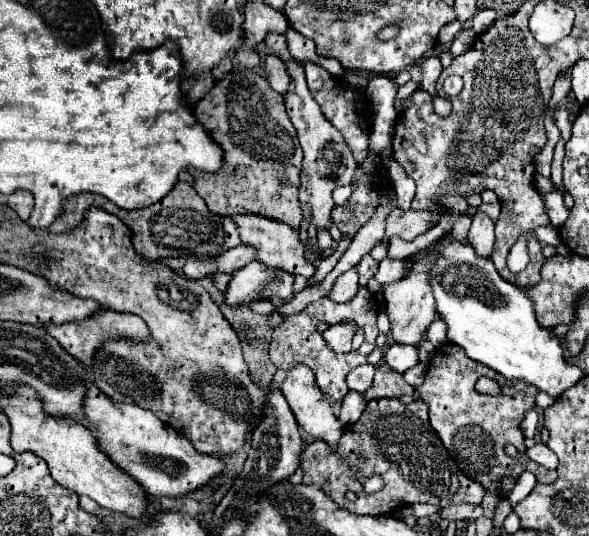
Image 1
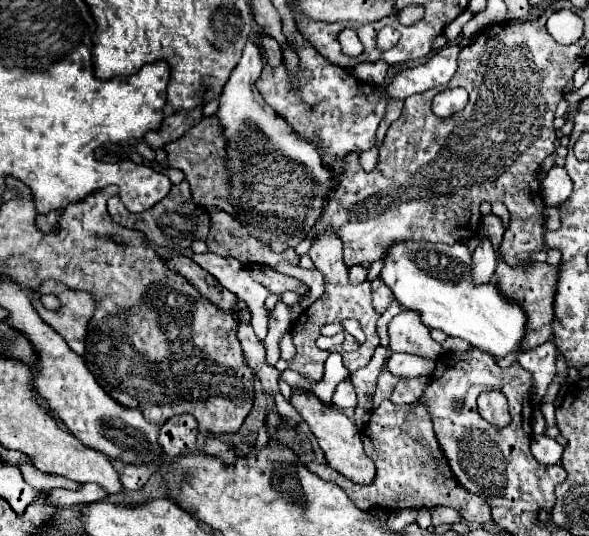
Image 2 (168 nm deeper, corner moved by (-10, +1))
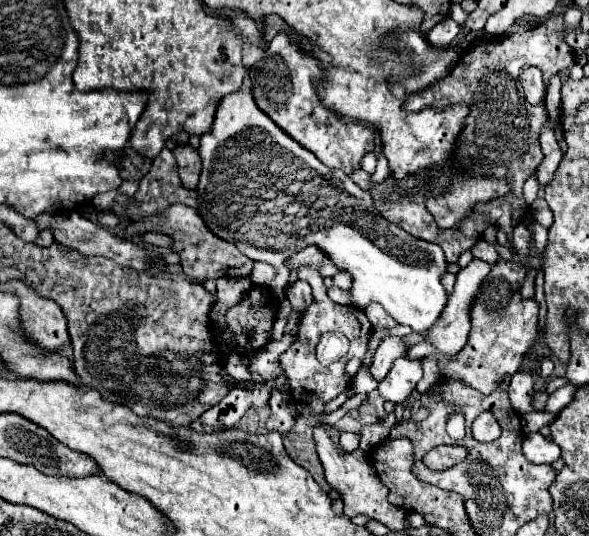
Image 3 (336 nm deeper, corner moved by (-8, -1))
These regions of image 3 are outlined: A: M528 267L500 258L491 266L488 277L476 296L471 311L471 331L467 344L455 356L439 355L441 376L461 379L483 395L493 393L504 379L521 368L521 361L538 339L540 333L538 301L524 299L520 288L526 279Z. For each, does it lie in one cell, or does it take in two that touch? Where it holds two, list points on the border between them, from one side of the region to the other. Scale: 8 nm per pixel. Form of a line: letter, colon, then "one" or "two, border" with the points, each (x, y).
A: one

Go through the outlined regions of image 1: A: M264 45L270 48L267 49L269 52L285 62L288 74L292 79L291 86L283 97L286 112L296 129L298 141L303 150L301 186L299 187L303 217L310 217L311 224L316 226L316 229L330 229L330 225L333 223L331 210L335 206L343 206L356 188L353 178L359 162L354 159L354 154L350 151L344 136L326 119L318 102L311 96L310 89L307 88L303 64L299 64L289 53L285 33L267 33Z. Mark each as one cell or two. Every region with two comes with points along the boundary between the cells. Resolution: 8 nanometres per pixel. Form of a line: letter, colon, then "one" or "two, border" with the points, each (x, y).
A: two, border (352, 183), (339, 185), (331, 192), (331, 198), (335, 205)

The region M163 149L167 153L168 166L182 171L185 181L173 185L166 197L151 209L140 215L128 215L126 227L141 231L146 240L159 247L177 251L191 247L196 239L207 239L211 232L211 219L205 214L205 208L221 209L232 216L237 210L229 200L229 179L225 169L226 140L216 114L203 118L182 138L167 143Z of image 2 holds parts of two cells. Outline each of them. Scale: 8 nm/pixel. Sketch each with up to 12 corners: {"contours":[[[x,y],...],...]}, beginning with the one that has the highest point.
{"contours":[[[216,114],[167,143],[192,199],[232,216],[226,140]],[[188,182],[154,207],[128,215],[127,229],[180,250],[205,240],[211,219]]]}

